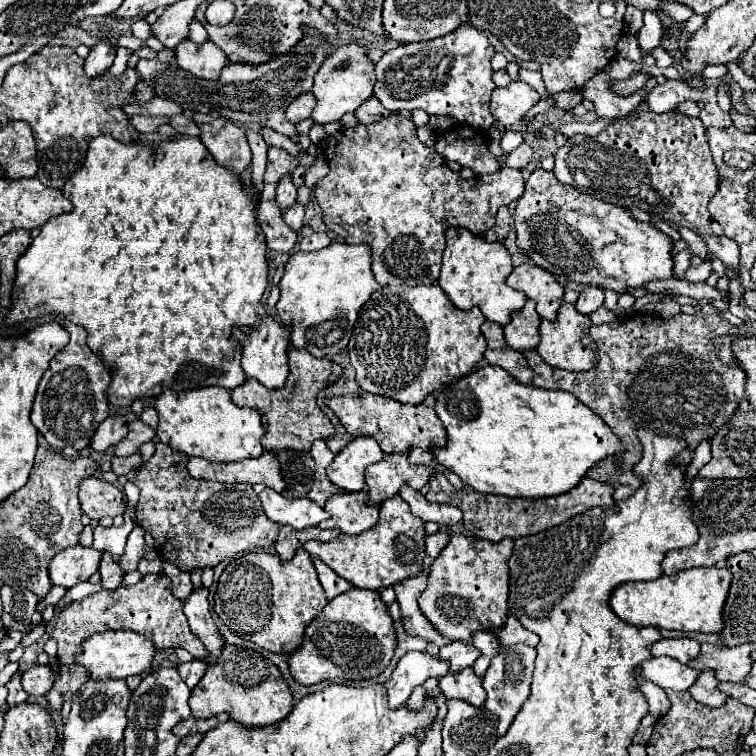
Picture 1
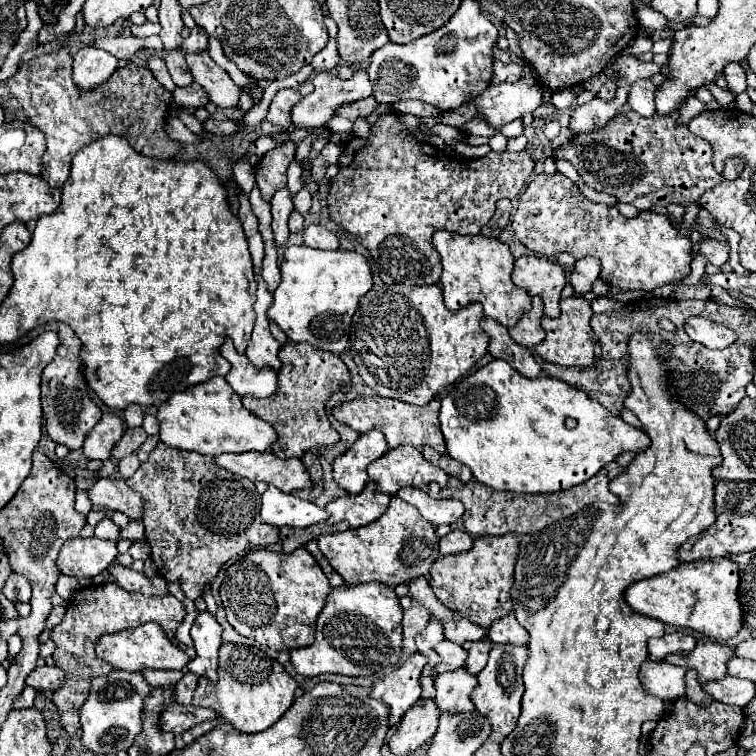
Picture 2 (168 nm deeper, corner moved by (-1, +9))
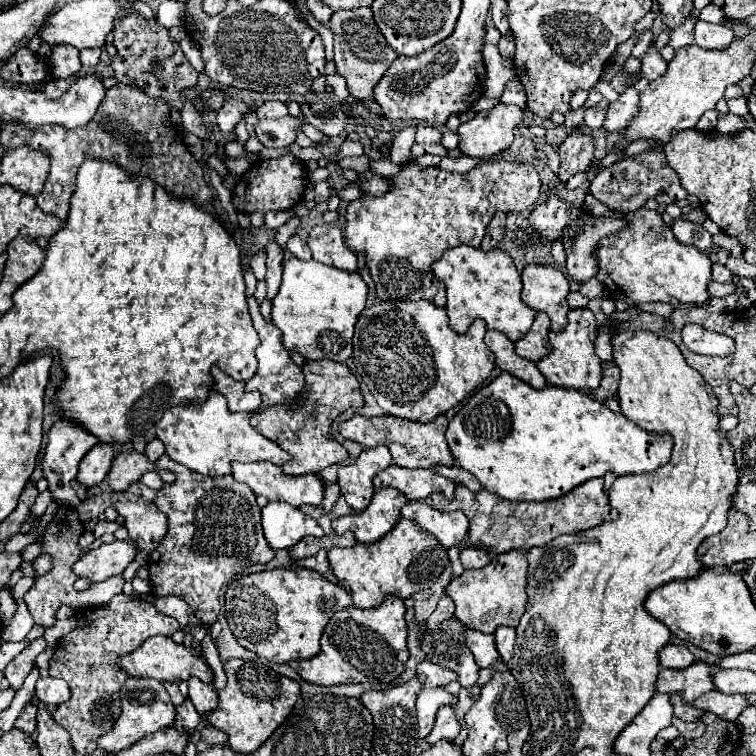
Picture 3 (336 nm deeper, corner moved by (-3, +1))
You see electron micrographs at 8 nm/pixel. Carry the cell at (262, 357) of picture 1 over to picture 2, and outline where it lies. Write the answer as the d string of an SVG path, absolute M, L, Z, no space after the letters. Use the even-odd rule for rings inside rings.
M228 337L220 348L221 354L229 360L231 372L225 376L225 380L231 384L231 388L239 396L271 396L277 390L277 376L279 372L275 368L257 368L247 354L239 354L232 340Z

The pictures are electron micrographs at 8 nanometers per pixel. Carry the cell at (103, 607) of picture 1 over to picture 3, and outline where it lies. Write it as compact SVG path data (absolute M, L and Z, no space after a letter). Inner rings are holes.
M125 594L115 596L105 608L83 608L75 618L79 620L77 628L57 644L49 664L49 674L65 680L71 688L71 698L57 706L53 718L71 734L75 752L93 754L97 750L97 740L109 732L121 716L119 692L127 680L127 672L119 666L119 656L133 652L155 634L171 636L179 630L179 622L157 612L151 602Z

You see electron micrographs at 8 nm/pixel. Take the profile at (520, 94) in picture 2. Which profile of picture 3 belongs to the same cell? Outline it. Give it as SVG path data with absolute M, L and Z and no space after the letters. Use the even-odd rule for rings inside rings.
M497 104L495 108L479 112L473 120L457 128L459 134L457 148L461 150L463 156L489 160L511 146L513 128L517 128L521 120L523 120L521 108Z

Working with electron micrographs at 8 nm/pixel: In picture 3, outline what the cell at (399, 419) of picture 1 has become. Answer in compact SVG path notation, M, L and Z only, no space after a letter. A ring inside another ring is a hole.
M353 416L351 420L347 420L339 426L339 432L347 440L353 440L353 442L361 444L363 448L375 448L375 446L381 446L381 444L387 446L391 450L393 462L397 466L433 468L437 464L443 464L443 466L453 464L453 454L447 446L447 440L445 440L447 424L449 424L449 420L445 416L437 416L429 424L419 424L419 422L411 422L411 420L397 420L397 418L391 418L391 416L383 416L383 418Z

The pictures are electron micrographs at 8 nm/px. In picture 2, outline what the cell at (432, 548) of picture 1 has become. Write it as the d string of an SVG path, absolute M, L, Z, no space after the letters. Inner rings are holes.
M451 530L449 534L439 538L439 552L441 554L459 554L459 552L467 552L473 544L473 538L463 532L463 530Z

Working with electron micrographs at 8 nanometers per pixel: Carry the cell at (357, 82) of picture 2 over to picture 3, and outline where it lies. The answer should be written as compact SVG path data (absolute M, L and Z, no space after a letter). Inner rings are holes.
M285 116L279 120L261 120L255 126L257 140L267 148L283 148L295 142L295 130L299 128L301 118Z

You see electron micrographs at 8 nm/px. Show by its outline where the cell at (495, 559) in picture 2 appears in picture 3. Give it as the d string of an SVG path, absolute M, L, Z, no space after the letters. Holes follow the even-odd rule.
M521 550L505 552L481 570L465 570L447 586L447 594L455 602L455 616L469 628L493 634L497 626L517 626L527 604L527 556Z

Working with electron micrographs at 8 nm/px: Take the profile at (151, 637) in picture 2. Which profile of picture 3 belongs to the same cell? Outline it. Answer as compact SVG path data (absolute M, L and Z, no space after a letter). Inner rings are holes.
M153 636L149 640L145 640L135 652L119 658L123 670L129 674L129 676L137 676L137 678L155 678L155 680L161 680L161 682L183 682L183 680L189 680L191 676L199 678L201 682L213 682L213 670L211 666L199 658L193 648L185 646L185 644L177 644L173 642L169 636Z

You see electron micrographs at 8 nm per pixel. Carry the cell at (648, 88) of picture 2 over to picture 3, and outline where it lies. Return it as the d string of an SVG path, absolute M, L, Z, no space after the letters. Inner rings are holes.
M627 88L619 96L619 100L609 102L603 130L605 132L621 132L627 126L627 120L631 120L631 116L635 114L637 104L639 104L639 92L635 88Z

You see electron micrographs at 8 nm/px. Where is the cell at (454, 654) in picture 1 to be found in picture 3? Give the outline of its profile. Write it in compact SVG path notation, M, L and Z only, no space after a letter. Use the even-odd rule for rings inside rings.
M423 660L417 664L417 676L427 680L429 686L433 688L441 688L441 686L447 686L449 682L455 680L455 672L451 670L445 670L445 668L439 668L437 664L431 664L429 660Z

